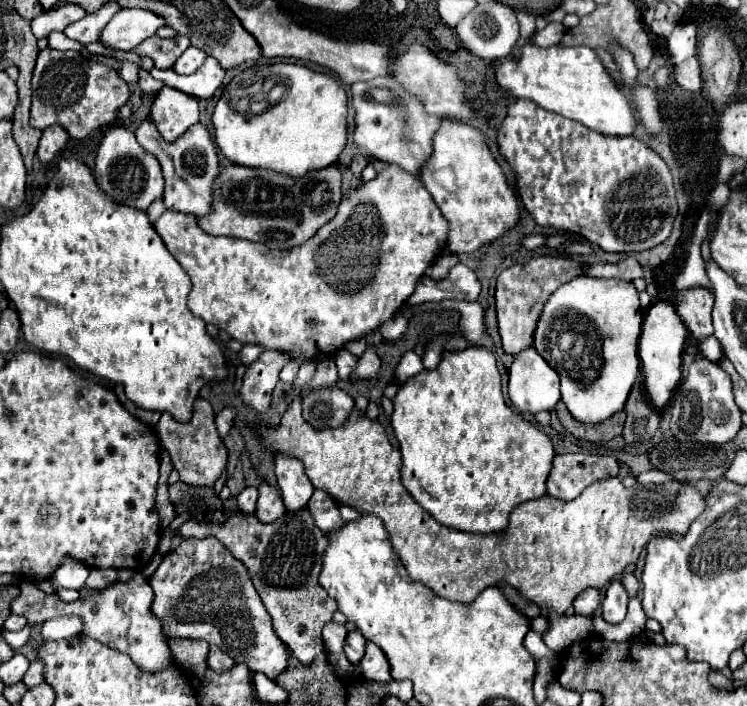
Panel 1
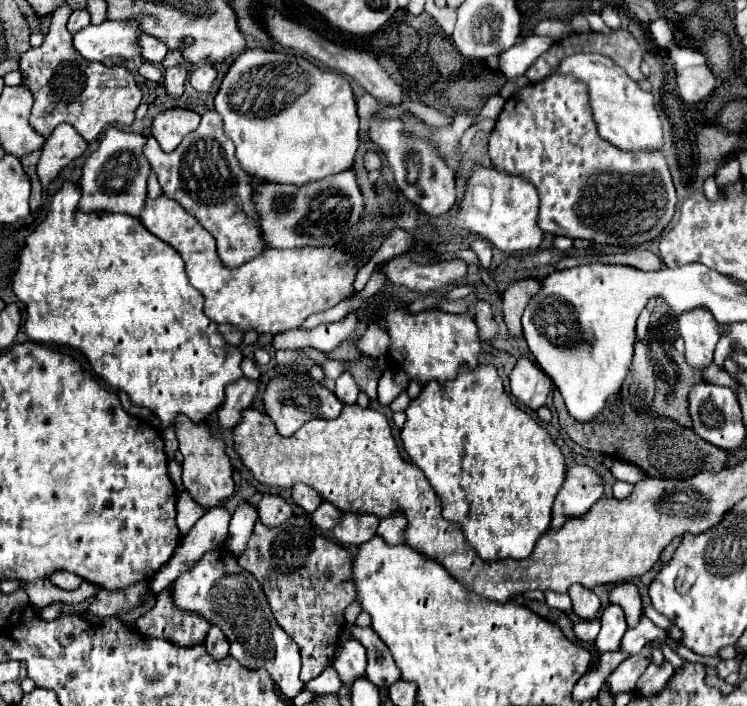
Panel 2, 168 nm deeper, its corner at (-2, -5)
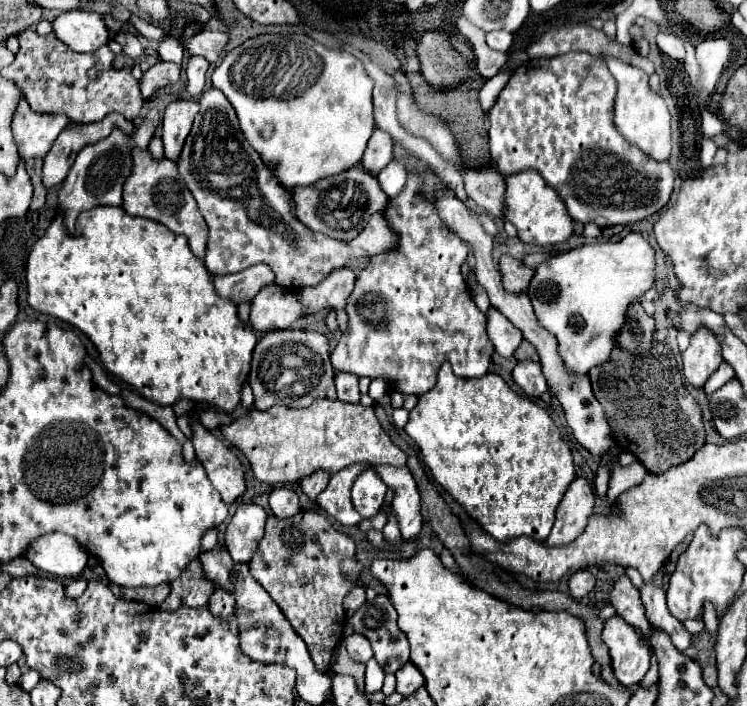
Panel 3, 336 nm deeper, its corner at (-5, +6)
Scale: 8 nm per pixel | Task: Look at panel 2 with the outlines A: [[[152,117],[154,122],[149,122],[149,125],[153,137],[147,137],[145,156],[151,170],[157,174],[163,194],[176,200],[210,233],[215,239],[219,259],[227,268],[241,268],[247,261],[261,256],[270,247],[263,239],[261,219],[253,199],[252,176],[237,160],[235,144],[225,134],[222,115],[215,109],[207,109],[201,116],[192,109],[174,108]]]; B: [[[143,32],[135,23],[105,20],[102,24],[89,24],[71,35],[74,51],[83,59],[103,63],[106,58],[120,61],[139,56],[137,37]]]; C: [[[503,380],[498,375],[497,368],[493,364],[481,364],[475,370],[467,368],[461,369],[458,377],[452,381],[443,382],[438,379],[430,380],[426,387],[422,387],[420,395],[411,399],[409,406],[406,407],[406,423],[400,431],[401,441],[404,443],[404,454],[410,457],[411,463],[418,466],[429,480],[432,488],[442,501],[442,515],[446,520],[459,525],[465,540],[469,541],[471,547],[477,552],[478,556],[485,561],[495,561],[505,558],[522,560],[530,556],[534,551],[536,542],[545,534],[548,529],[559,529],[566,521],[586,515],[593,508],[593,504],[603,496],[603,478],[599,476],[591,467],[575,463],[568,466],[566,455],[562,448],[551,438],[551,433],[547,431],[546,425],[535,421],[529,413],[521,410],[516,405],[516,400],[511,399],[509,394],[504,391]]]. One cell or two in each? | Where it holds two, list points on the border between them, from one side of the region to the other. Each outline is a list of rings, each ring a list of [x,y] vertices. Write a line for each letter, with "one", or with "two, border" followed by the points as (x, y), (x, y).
A: two, border (201, 116), (197, 126), (172, 151), (165, 151), (152, 137)
B: one
C: two, border (568, 466), (563, 484), (553, 499), (550, 528)

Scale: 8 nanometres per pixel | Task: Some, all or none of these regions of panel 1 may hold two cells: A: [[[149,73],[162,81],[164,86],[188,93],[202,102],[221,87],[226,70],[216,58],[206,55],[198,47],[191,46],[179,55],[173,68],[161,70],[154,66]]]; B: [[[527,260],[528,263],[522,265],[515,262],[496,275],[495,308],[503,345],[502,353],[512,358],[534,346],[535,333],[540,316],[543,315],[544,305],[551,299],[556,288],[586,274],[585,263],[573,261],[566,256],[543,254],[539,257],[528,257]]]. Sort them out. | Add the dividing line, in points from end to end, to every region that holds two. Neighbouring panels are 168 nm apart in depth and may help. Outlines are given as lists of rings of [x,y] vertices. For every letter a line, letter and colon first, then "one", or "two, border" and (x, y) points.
A: two, border (209, 56), (190, 74), (180, 74), (172, 69)
B: one

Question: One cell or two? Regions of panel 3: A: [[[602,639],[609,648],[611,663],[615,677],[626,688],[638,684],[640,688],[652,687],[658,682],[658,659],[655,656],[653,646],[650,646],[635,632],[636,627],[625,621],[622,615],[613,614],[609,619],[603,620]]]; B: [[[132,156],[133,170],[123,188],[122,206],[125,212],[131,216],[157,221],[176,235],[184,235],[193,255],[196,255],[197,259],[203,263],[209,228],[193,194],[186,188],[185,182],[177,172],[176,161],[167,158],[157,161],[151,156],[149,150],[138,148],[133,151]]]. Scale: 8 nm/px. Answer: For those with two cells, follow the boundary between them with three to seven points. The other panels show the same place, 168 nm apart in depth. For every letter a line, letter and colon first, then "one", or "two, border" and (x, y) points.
A: two, border (649, 645), (647, 647), (649, 650), (649, 665), (645, 675), (638, 684)
B: one

